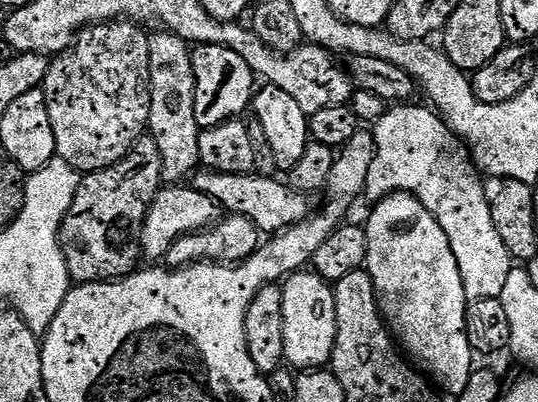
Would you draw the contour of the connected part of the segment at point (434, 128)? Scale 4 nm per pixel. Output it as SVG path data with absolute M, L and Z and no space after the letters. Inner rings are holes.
M414 103L388 108L374 124L376 153L367 175L366 199L379 202L395 191L409 192L430 212L449 238L457 257L468 302L497 299L515 261L494 228L490 196L470 150L442 116Z

